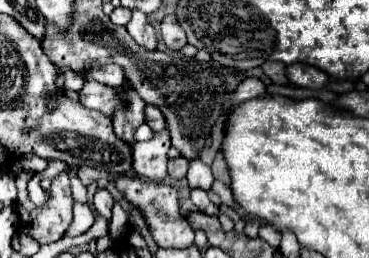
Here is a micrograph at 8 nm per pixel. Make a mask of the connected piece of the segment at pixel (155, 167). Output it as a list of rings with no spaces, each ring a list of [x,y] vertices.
[[[157,132],[149,142],[137,142],[133,148],[133,172],[151,182],[167,178],[167,150],[171,148],[169,132]]]

